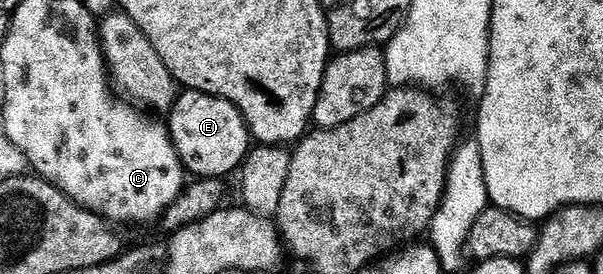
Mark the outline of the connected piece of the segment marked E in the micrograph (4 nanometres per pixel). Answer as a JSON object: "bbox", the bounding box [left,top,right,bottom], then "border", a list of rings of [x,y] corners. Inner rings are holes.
{"bbox":[168,91,252,178],"border":[[[183,91],[175,99],[174,107],[168,113],[168,127],[183,168],[194,178],[226,178],[229,172],[237,173],[252,147],[250,127],[246,125],[240,109],[232,102],[212,94]]]}

